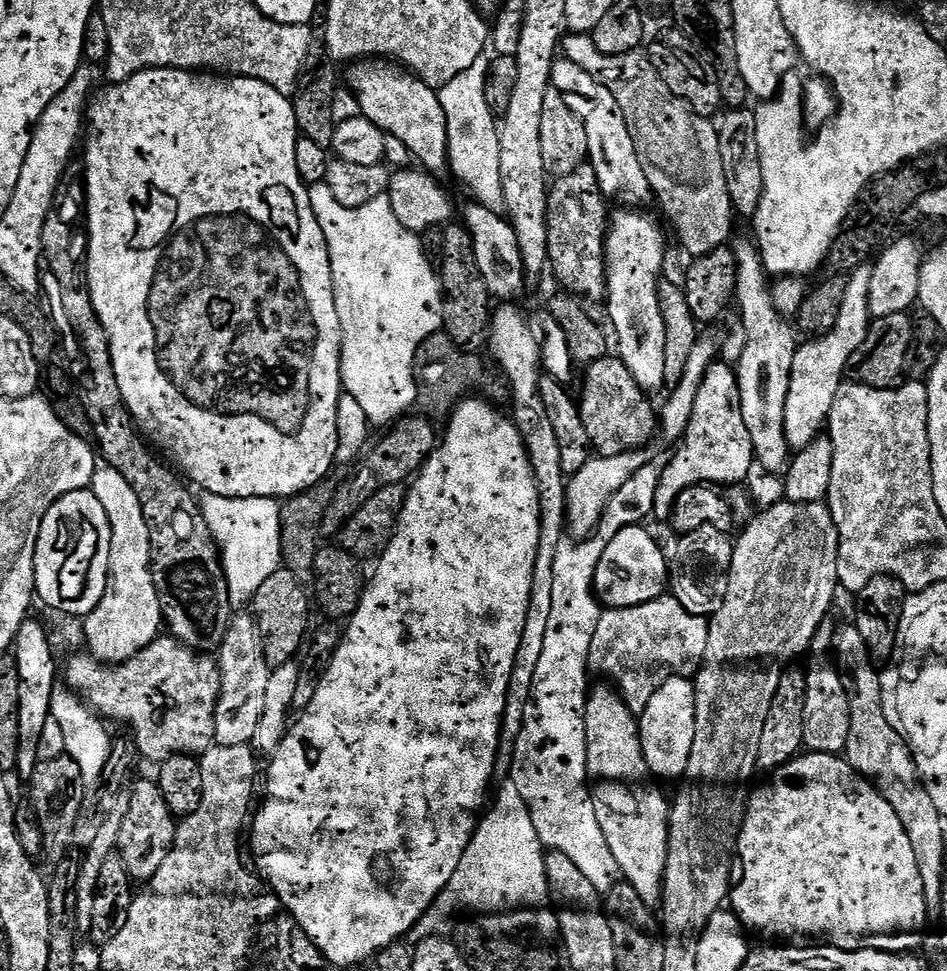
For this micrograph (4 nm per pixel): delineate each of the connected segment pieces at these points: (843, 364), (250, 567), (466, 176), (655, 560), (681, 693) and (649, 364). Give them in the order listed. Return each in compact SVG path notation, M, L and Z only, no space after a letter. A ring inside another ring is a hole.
M861 266L852 271L848 276L846 298L842 298L838 322L834 322L834 326L826 335L809 339L809 344L801 343L797 347L784 406L784 437L788 441L789 449L804 448L815 440L827 425L830 406L834 406L834 398L849 371L850 358L854 350L862 346L868 333L868 294L871 277L872 270L868 266Z
M207 494L199 497L198 503L206 522L210 526L212 536L216 539L216 547L220 550L220 561L224 563L224 577L228 583L230 602L234 606L247 605L252 596L282 567L280 559L280 504L271 496L266 498L222 498Z
M486 54L479 55L470 68L458 74L452 82L439 89L437 96L446 115L447 154L449 171L470 190L475 203L486 206L491 212L503 213L505 196L502 194L501 172L498 166L498 124L485 100L484 78L491 61Z
M630 524L627 528L618 530L614 538L606 546L602 558L596 567L596 577L592 583L594 595L605 609L629 608L630 606L642 606L646 602L656 600L665 595L668 583L668 558L665 549L656 545L656 540L640 524Z
M671 676L658 690L650 702L646 702L643 712L639 713L640 741L644 751L644 761L648 764L649 773L653 777L661 776L664 780L679 781L686 770L686 762L690 758L690 746L694 746L694 722L696 721L696 686L691 679L682 676Z
M628 210L632 212L615 212L611 213L610 219L606 225L606 235L604 237L604 266L606 269L606 305L608 304L608 320L612 323L612 328L616 331L616 340L614 336L614 348L618 353L618 359L626 366L626 370L630 370L630 374L634 374L634 382L638 382L638 386L646 394L661 391L664 388L664 379L666 378L666 326L662 322L660 314L660 290L658 287L658 279L656 275L664 268L664 236L660 233L660 228L648 216L643 216L643 211Z

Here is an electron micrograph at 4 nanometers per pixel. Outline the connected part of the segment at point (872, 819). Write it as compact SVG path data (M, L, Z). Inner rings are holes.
M809 752L795 756L775 772L771 773L769 784L756 788L746 800L744 824L740 828L740 836L736 839L738 853L738 879L730 892L730 908L740 919L745 929L753 928L764 936L781 936L781 941L796 942L799 936L809 936L809 941L823 942L825 945L840 948L844 952L857 952L863 948L872 948L876 952L895 952L912 954L920 944L920 932L924 923L930 919L928 903L922 890L922 874L918 874L918 864L914 862L914 850L910 847L910 838L906 838L906 830L902 830L902 822L898 822L898 814L894 814L894 806L882 798L882 794L870 781L859 776L852 769L847 759L831 752Z

